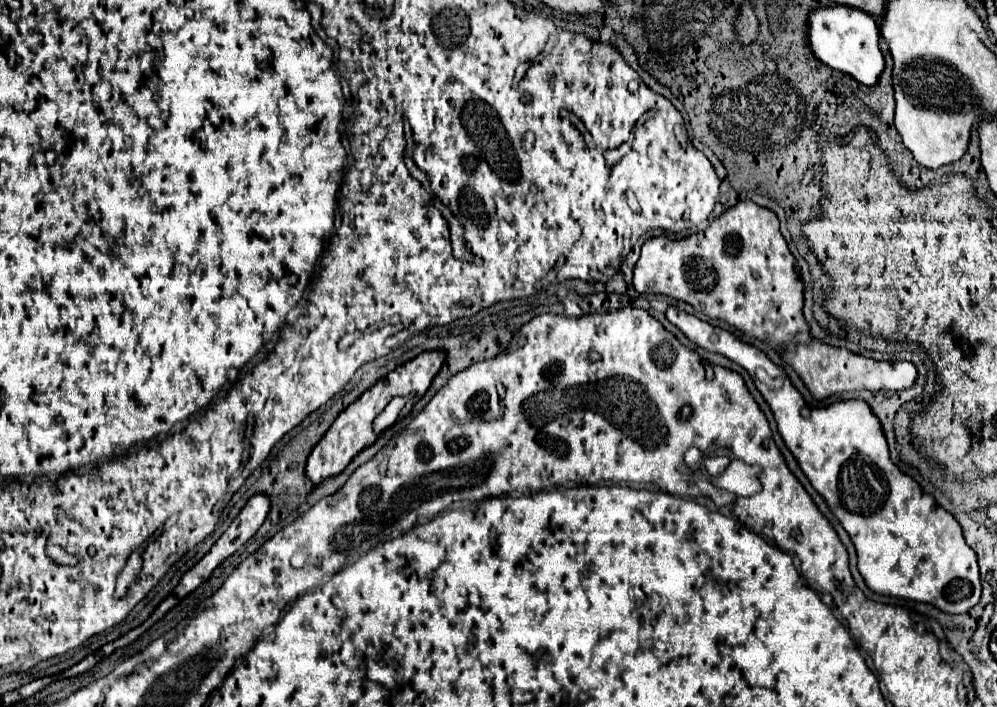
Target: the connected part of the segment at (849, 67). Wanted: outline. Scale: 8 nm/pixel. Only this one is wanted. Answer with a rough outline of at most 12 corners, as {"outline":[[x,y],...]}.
{"outline":[[811,8],[807,44],[825,66],[873,86],[885,68],[873,16]]}

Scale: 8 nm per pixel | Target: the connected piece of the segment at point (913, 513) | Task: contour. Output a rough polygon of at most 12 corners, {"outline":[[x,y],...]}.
{"outline":[[757,390],[867,588],[969,612],[959,522],[889,464],[863,400]]}

